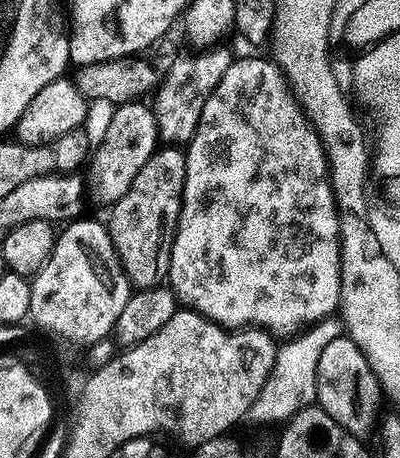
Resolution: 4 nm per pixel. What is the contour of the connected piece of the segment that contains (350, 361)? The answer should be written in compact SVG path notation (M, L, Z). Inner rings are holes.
M341 335L330 341L319 354L315 391L317 406L320 406L348 434L362 439L375 425L380 403L382 404L380 382L374 377L365 355L347 335Z

